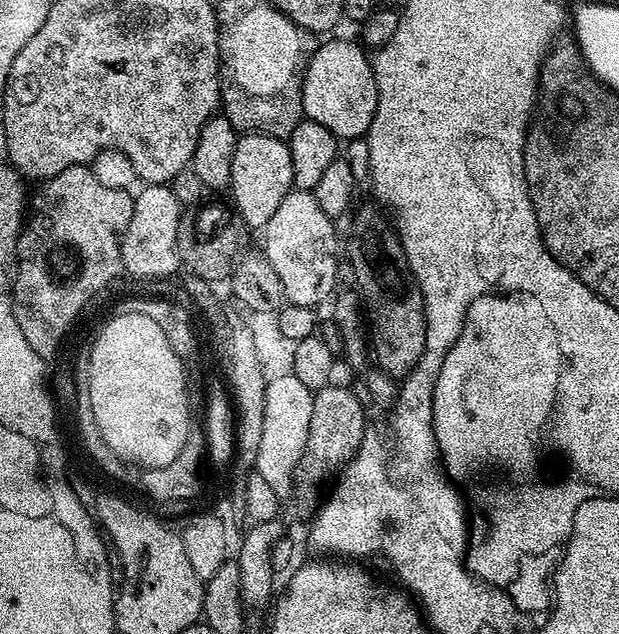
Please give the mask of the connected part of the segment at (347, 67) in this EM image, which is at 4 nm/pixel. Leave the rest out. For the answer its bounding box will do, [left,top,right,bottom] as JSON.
[304,38,378,140]

